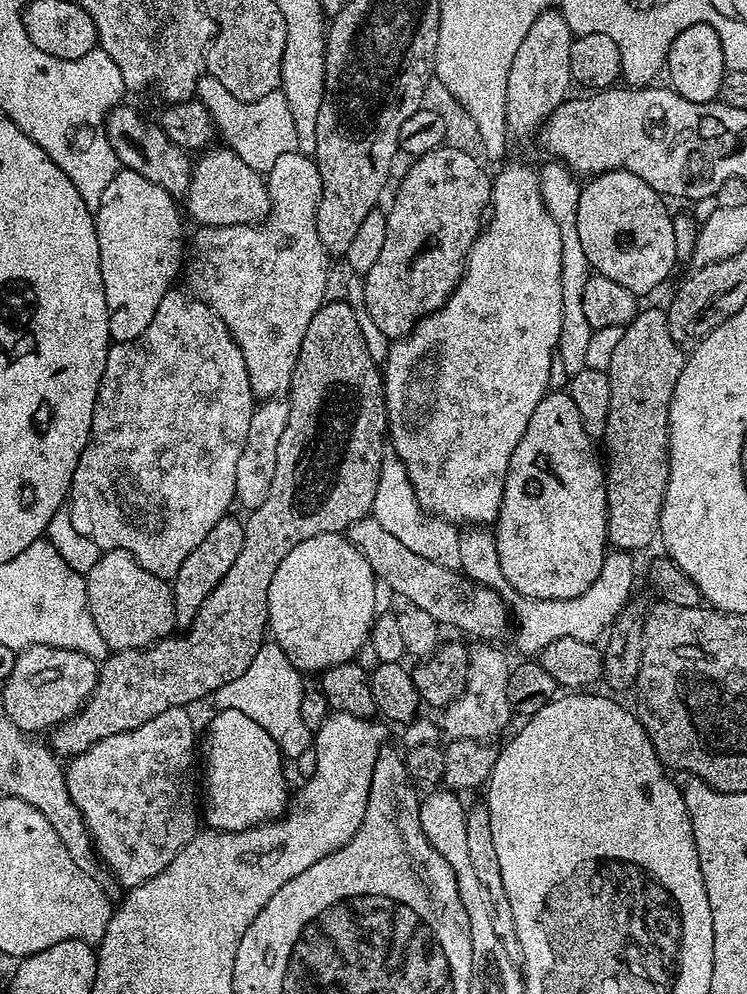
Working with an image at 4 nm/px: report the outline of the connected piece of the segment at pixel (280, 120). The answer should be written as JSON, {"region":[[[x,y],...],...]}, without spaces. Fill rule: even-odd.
{"region":[[[280,80],[270,94],[259,99],[241,99],[230,94],[224,86],[215,82],[209,83],[203,89],[202,101],[215,131],[225,132],[234,148],[251,165],[267,166],[278,154],[284,150],[300,151],[301,136],[297,129],[295,113],[291,109],[291,101],[285,89],[285,83]]]}

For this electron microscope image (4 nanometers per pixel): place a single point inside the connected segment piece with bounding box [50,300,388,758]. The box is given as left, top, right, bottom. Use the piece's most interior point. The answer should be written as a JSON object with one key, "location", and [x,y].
{"location":[325,471]}

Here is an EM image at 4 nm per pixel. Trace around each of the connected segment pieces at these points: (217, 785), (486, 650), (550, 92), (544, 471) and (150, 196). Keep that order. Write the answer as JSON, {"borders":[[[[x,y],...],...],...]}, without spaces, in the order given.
{"borders":[[[[222,708],[215,714],[217,716],[208,724],[208,733],[202,736],[202,756],[207,759],[205,776],[204,772],[202,776],[203,823],[218,832],[241,832],[280,819],[289,807],[290,792],[288,796],[288,780],[284,777],[286,757],[278,742],[274,742],[274,738],[250,718],[250,714],[242,714],[242,710]]],[[[480,642],[475,646],[477,648],[471,649],[468,658],[468,681],[464,683],[463,692],[443,709],[442,732],[445,737],[453,740],[492,742],[495,741],[495,736],[514,720],[510,698],[506,694],[512,668],[507,658],[496,649],[499,647],[488,642]]],[[[556,8],[543,10],[533,19],[508,74],[506,110],[510,121],[519,125],[522,116],[532,120],[542,118],[549,109],[567,99],[573,83],[570,68],[573,39],[574,33]]],[[[549,390],[544,393],[542,398],[538,401],[538,403],[535,404],[535,407],[531,410],[529,413],[529,416],[527,418],[527,423],[524,425],[523,433],[521,436],[519,436],[518,442],[515,443],[514,450],[511,451],[510,459],[507,461],[507,467],[506,471],[503,474],[503,479],[501,481],[502,483],[502,493],[501,497],[498,500],[497,510],[495,510],[495,517],[494,520],[487,524],[486,531],[488,531],[488,536],[486,536],[486,542],[490,546],[493,547],[494,550],[498,550],[498,562],[500,563],[500,569],[502,570],[502,574],[506,579],[508,580],[508,588],[513,591],[513,593],[519,594],[521,596],[527,596],[530,600],[565,600],[566,598],[578,598],[578,594],[582,594],[589,586],[594,583],[594,581],[598,578],[598,574],[602,570],[602,566],[604,565],[604,558],[605,558],[605,551],[604,547],[600,542],[594,542],[592,544],[592,536],[594,540],[594,533],[597,531],[598,528],[598,517],[601,515],[601,505],[600,505],[600,489],[597,487],[597,473],[598,468],[597,465],[594,463],[593,457],[592,460],[590,457],[588,457],[589,449],[586,447],[582,441],[580,441],[580,438],[575,430],[575,422],[572,417],[572,401],[569,399],[567,395],[564,396],[560,392],[555,392],[555,390]]],[[[121,167],[114,182],[106,186],[106,194],[102,194],[98,215],[94,223],[108,299],[110,334],[116,342],[133,340],[165,307],[168,279],[176,268],[176,259],[186,252],[186,212],[181,199],[163,183],[151,181],[140,171]]]]}

